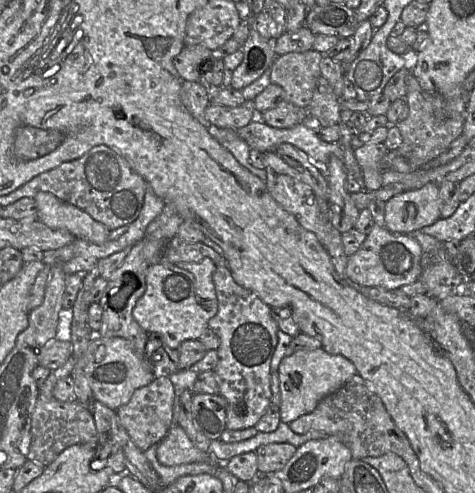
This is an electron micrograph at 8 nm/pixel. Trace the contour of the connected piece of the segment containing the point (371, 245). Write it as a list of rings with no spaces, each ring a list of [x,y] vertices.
[[[374,224],[357,252],[348,257],[346,278],[365,287],[396,290],[419,279],[421,256],[421,247],[411,235],[395,234]]]

